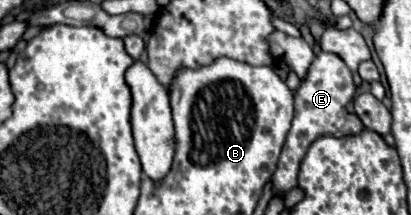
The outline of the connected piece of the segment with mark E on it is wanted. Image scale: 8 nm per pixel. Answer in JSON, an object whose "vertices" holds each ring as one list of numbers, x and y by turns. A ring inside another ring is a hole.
{"vertices":[[318,52,308,68,306,78,294,90,296,112,294,112,292,128,282,146,278,168,272,174,272,196,284,198,284,194,288,190,298,186,298,170,300,170,302,158,306,156,306,152,314,140,318,140,320,136,346,138,346,136,360,134,364,130,364,124,360,122,360,118,356,114,348,112,348,108,346,108,348,102,354,98,354,92,356,92,356,88,352,82,352,72,340,60,340,56,336,56,332,52]]}

